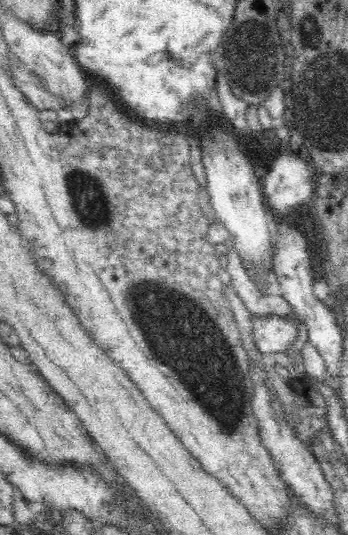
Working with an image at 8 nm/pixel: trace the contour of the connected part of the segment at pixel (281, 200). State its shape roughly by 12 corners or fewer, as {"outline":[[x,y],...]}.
{"outline":[[281,152],[263,178],[275,214],[316,195],[314,169],[298,152]]}

